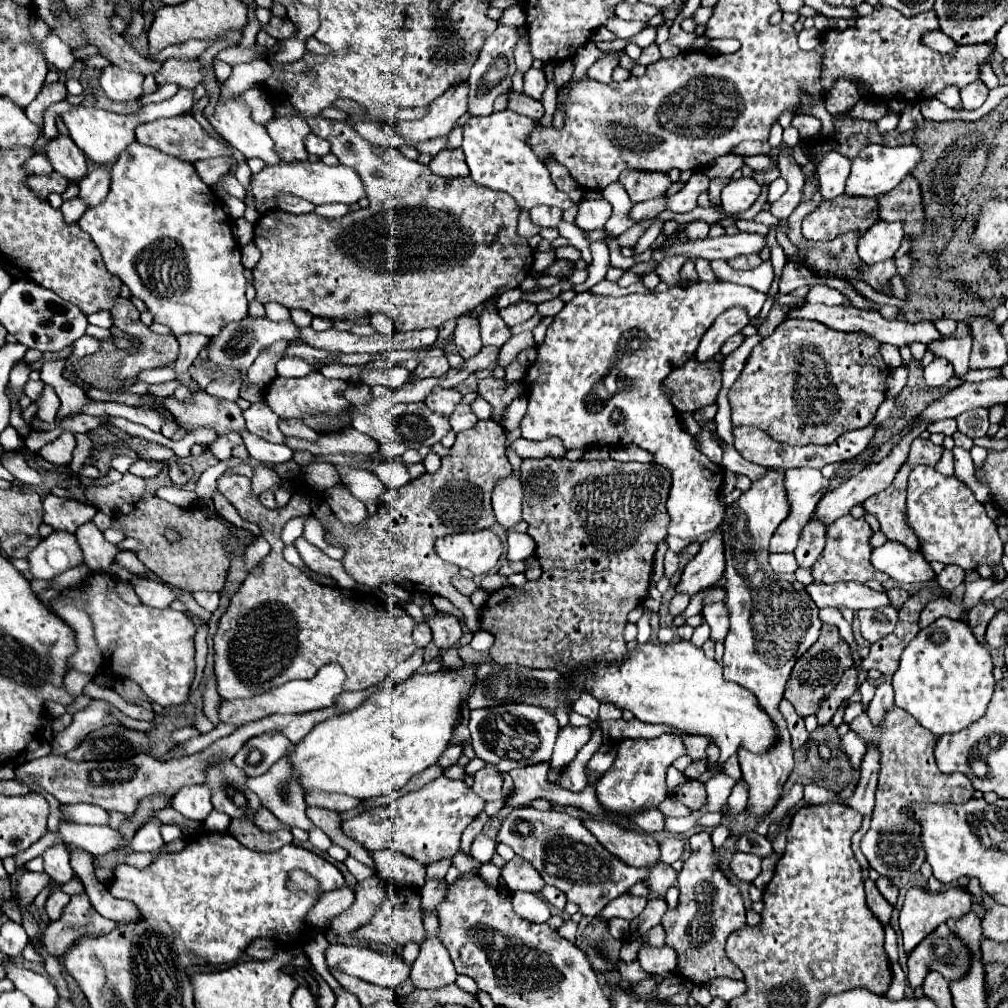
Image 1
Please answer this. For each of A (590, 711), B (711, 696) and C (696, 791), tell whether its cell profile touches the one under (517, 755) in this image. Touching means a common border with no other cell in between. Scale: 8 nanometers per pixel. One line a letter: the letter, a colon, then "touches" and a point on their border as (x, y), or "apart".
A: apart
B: touches (557, 720)
C: apart

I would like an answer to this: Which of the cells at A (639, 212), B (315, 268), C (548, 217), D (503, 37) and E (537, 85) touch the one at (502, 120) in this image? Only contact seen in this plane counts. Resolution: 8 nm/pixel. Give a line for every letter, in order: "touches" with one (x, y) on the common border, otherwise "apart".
A: apart
B: touches (496, 190)
C: touches (547, 205)
D: touches (482, 116)
E: apart

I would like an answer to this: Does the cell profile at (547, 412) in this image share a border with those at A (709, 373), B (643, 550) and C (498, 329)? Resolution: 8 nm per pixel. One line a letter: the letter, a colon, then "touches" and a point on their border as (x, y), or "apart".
A: touches (666, 377)
B: touches (668, 493)
C: apart

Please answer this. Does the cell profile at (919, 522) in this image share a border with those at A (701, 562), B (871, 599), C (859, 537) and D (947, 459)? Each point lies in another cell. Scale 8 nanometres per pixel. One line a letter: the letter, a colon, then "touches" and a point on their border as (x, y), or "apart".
A: apart
B: apart
C: apart
D: touches (942, 473)

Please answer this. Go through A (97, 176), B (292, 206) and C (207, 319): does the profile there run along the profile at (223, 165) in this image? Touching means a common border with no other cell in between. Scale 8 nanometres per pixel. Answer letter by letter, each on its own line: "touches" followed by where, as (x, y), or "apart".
A: apart
B: apart
C: touches (200, 177)

